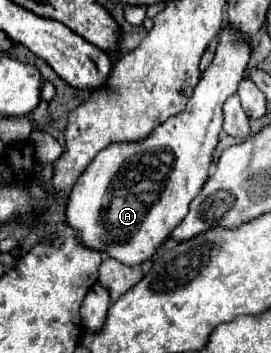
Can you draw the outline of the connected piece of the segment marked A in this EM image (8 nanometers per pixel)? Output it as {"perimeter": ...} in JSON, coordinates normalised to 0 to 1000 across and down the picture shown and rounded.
{"perimeter":[[[827,76],[782,184],[745,207],[738,235],[723,241],[686,309],[568,365],[568,377],[517,405],[450,405],[391,416],[347,445],[317,484],[288,501],[266,530],[251,581],[244,581],[244,632],[288,649],[288,683],[332,705],[391,711],[406,728],[502,751],[568,728],[583,700],[627,671],[642,643],[672,626],[672,609],[694,603],[701,569],[738,547],[745,524],[768,507],[782,467],[782,428],[797,422],[819,382],[819,297],[871,263],[878,235],[900,224],[908,184],[923,167],[923,122]]]}

